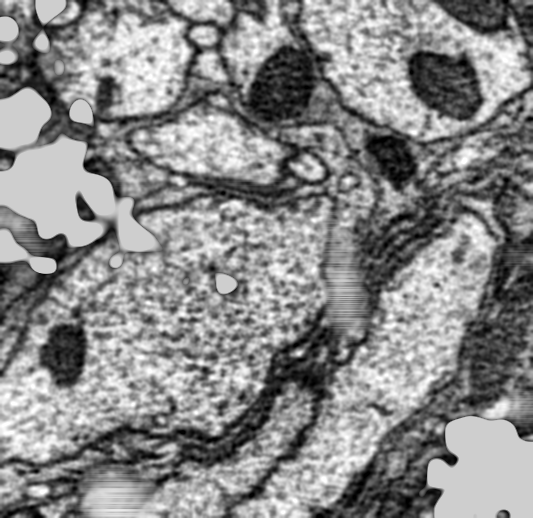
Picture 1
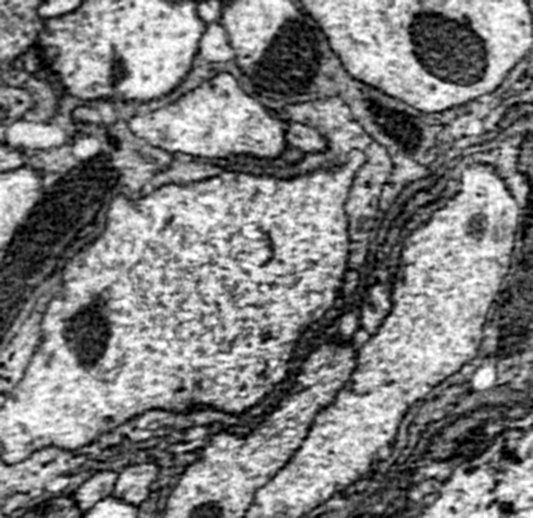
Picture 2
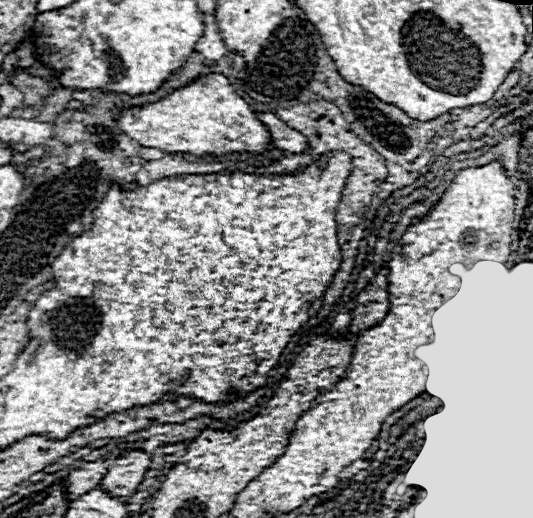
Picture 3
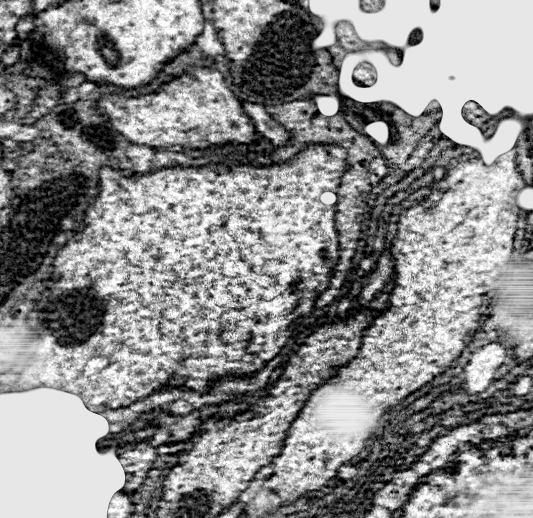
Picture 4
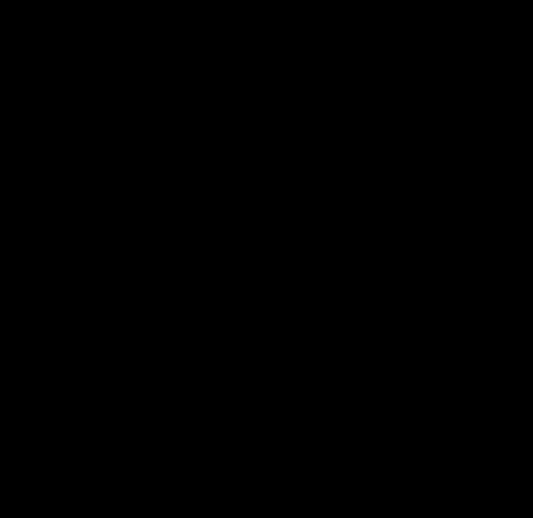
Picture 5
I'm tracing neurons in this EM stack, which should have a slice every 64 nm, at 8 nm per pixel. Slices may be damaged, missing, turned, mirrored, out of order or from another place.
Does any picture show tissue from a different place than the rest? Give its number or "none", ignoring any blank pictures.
none

